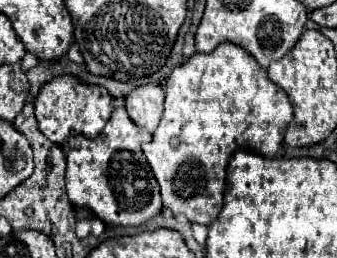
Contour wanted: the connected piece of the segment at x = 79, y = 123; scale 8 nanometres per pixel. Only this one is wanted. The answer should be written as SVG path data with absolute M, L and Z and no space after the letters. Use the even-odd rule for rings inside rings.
M61 75L47 81L35 99L35 117L39 129L49 141L57 145L61 145L63 141L67 141L67 137L77 133L85 137L97 137L99 131L103 131L103 127L107 125L111 111L113 97L105 87L83 83L73 75Z

